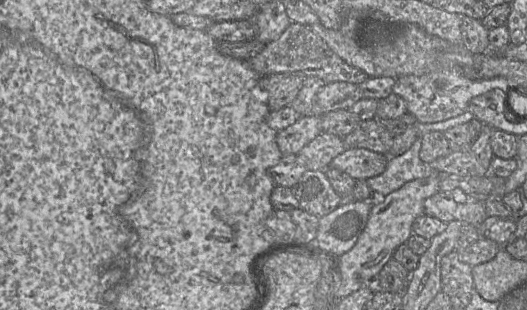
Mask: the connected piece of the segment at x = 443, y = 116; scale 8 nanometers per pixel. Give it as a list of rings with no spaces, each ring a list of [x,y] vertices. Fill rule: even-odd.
[[[444,69],[421,76],[408,75],[396,80],[392,93],[406,102],[407,112],[413,114],[418,123],[429,124],[459,116],[468,110],[470,101],[492,89],[509,91],[508,80],[504,77],[470,80],[460,71]]]

